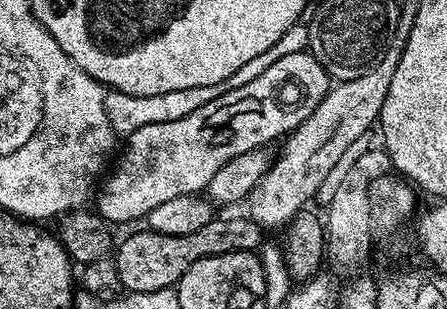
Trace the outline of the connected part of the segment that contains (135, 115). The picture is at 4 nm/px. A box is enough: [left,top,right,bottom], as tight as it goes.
[104,23,308,135]

